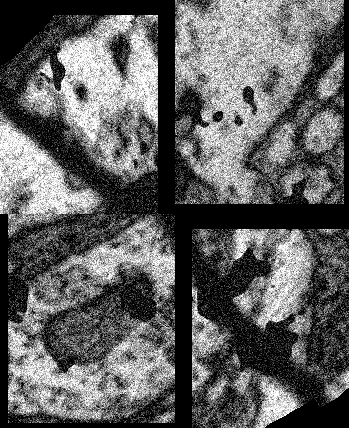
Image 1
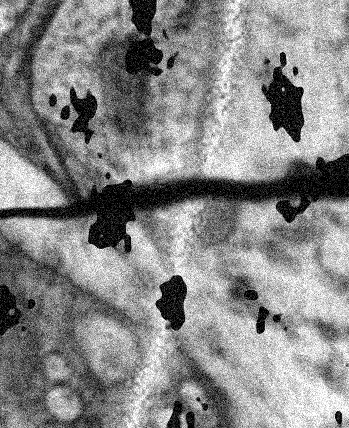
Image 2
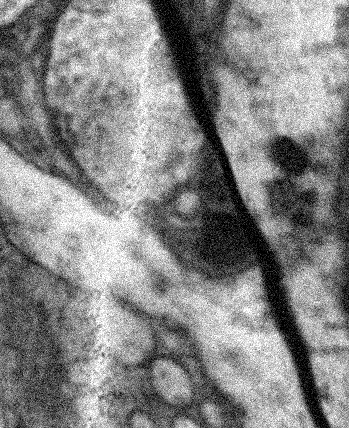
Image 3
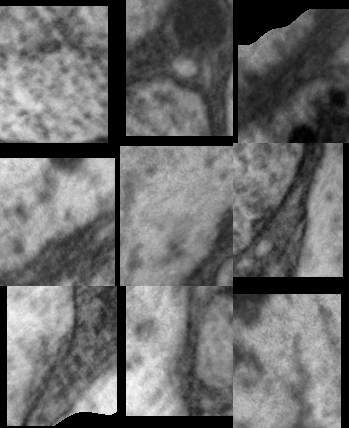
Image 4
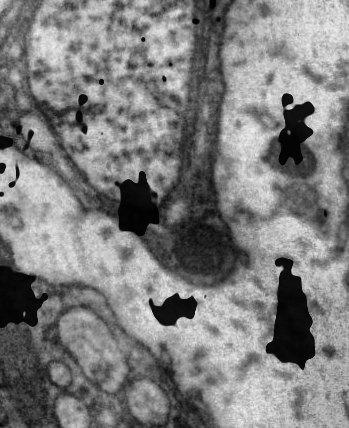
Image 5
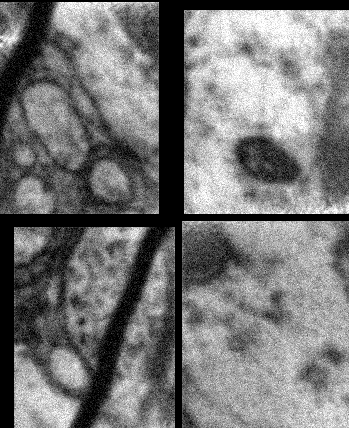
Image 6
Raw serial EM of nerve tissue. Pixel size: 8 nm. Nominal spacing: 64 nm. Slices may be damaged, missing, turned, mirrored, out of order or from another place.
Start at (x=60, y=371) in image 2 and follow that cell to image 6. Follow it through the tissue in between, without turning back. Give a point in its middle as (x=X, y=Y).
(x=24, y=157)

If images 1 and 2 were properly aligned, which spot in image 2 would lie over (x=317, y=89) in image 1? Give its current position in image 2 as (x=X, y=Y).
(x=196, y=381)

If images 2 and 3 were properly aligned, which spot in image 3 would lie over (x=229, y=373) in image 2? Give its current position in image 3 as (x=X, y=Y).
(x=250, y=390)

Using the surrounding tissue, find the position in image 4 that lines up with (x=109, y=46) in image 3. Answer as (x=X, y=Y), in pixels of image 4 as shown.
(x=63, y=94)

